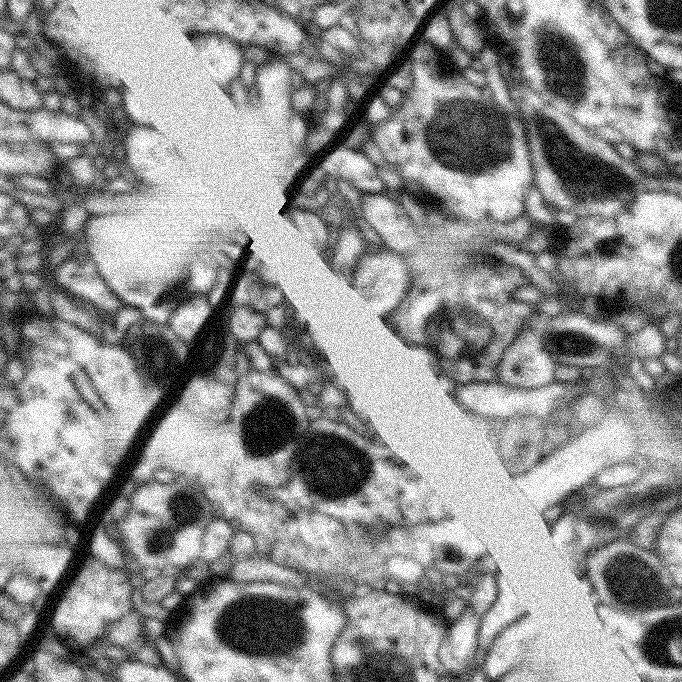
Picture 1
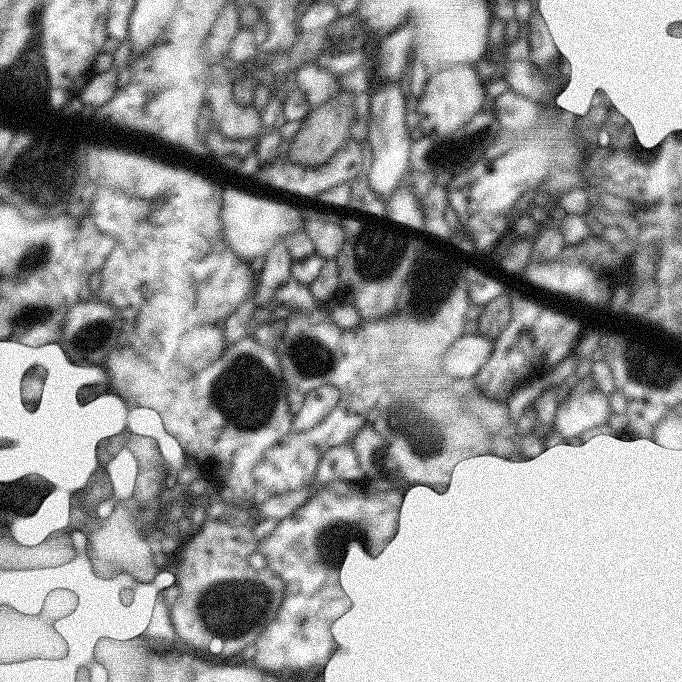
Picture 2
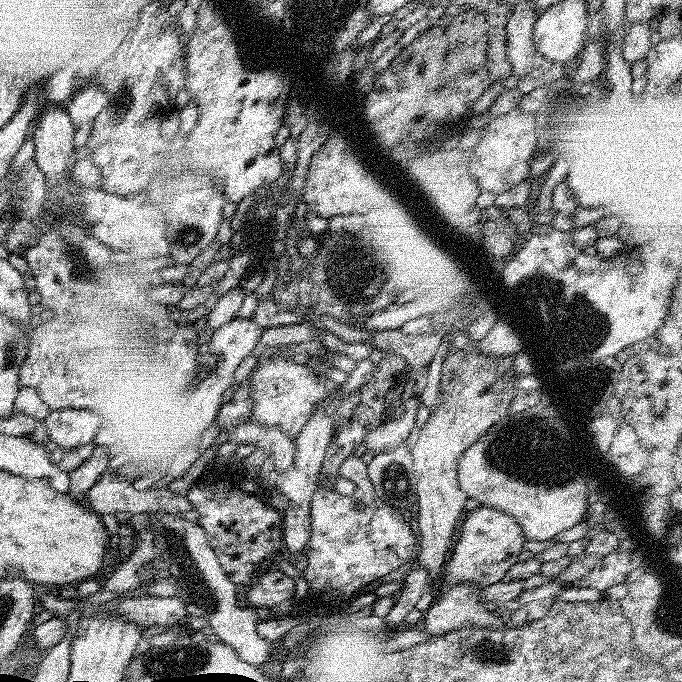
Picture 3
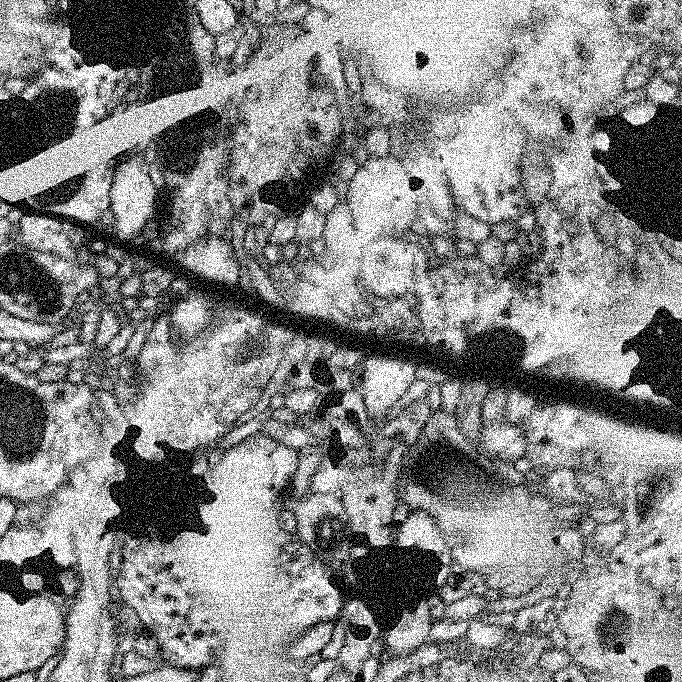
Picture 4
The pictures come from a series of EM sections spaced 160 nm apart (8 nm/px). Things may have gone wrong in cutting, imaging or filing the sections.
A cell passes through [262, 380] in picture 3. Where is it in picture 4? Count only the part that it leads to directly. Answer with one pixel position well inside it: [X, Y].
[254, 480]

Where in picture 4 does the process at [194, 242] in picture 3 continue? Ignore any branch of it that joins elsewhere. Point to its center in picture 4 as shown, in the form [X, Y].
[38, 287]

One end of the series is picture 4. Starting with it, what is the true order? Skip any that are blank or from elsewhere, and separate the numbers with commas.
4, 3, 2, 1

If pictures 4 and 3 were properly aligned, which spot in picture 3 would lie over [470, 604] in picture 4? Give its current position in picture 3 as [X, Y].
[536, 579]

